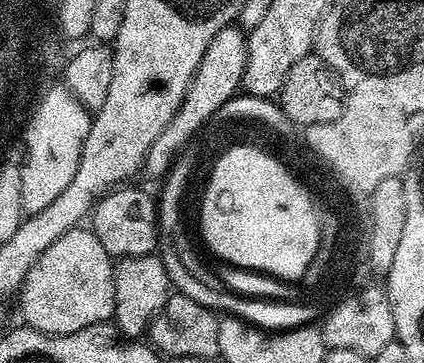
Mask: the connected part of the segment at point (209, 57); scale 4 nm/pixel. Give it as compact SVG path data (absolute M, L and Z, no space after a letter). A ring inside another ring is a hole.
M227 27L218 32L216 39L212 39L212 43L208 43L208 51L204 51L204 59L200 59L198 70L195 71L194 78L190 81L190 89L186 92L182 106L146 153L145 171L147 170L158 179L165 178L179 150L191 140L189 137L205 121L207 124L213 118L214 113L242 89L242 76L246 66L246 38L247 34L241 28Z

